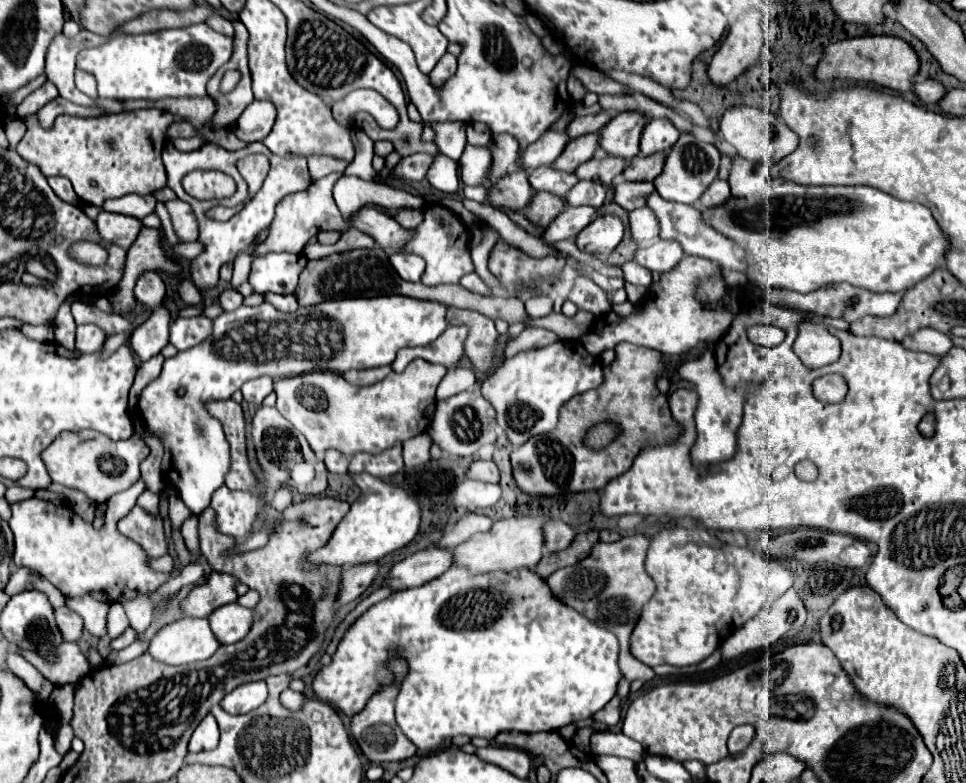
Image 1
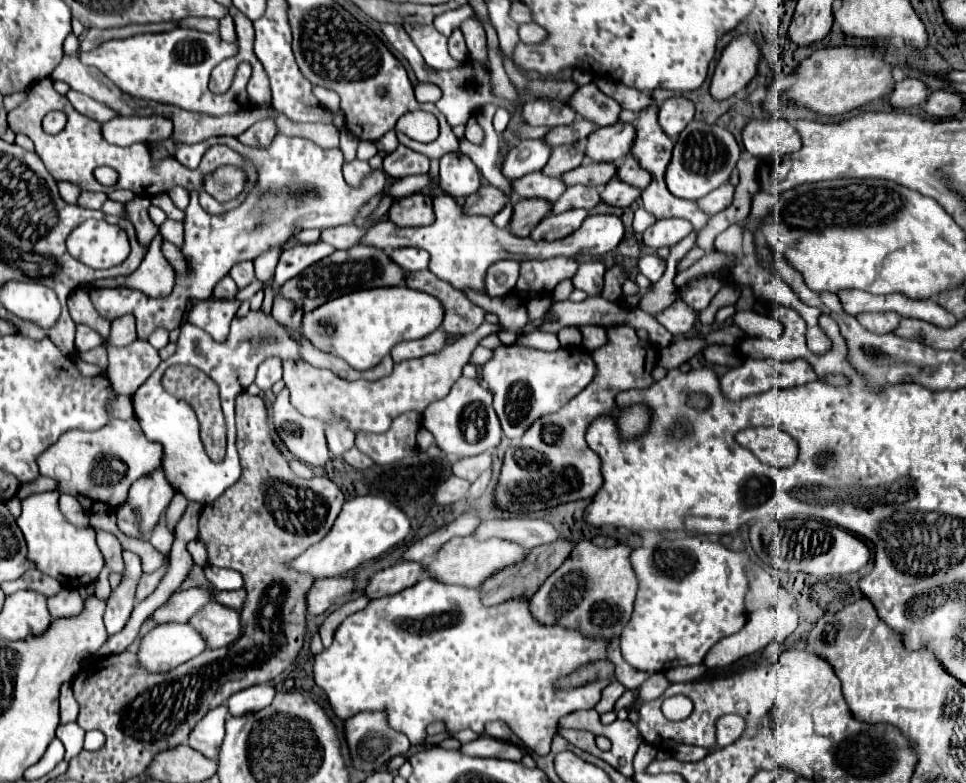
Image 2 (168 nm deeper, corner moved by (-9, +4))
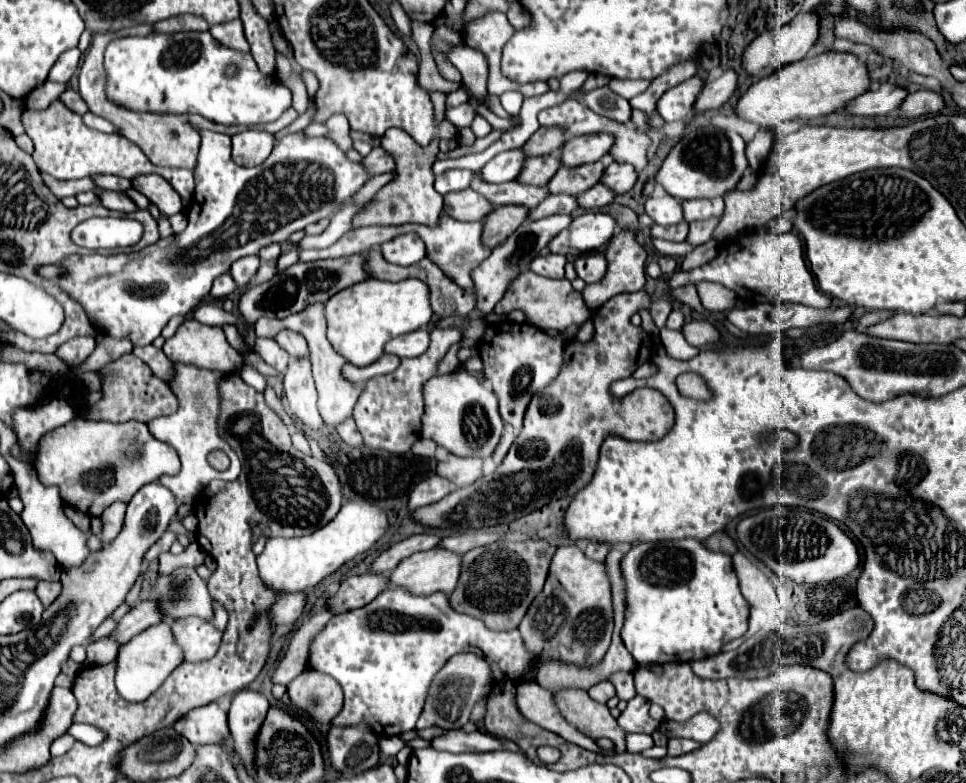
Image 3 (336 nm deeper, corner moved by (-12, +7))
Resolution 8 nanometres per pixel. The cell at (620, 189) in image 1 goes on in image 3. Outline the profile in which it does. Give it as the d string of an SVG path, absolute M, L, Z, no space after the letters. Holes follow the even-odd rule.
M594 184L594 188L588 188L578 196L580 208L602 208L614 200L614 194L610 188L604 188L604 184Z

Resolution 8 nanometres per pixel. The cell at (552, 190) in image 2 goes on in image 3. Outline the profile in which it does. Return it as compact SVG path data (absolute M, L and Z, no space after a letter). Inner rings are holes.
M472 172L472 190L482 194L492 206L506 206L506 204L516 204L516 206L526 206L526 208L536 208L540 200L548 196L546 186L536 188L536 186L526 186L516 180L504 182L504 184L488 184L480 180L478 172Z

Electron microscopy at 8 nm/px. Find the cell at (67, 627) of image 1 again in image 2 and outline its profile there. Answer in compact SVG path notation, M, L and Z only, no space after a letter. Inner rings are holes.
M65 587L61 591L61 595L49 597L47 603L49 603L49 613L53 615L53 619L77 617L83 611L83 599L81 599L79 591L73 587Z

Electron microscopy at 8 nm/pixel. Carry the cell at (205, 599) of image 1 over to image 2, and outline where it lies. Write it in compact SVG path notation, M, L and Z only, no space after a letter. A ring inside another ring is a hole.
M207 585L191 587L187 591L177 591L169 597L165 605L161 605L153 613L153 619L157 623L165 623L165 621L187 623L199 609L203 609L207 603L213 603L213 601L215 601L215 591L211 591L211 587Z

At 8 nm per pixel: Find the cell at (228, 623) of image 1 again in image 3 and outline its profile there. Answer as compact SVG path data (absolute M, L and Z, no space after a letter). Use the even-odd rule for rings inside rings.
M200 618L178 620L172 624L172 636L180 644L186 662L202 662L218 652L222 632L214 628L212 622Z

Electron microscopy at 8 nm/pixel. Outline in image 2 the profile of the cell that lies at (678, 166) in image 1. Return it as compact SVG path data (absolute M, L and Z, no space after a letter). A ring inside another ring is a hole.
M693 119L685 127L685 131L679 133L679 139L675 143L673 159L671 159L671 163L667 167L667 175L665 175L669 191L675 197L691 199L691 201L705 197L709 191L717 189L719 185L723 185L729 179L731 171L735 169L735 163L739 161L739 153L741 153L741 149L737 145L735 137L727 129Z

